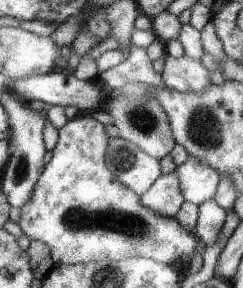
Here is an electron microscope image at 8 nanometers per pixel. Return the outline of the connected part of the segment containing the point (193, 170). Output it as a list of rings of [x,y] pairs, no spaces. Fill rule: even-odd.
[[[189,157],[189,160],[185,160],[177,167],[177,175],[180,178],[180,190],[184,194],[185,201],[199,206],[215,198],[219,174],[213,168],[205,166],[205,162]]]

